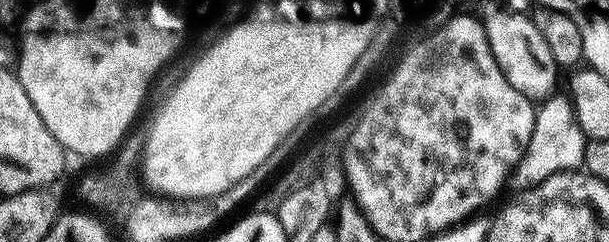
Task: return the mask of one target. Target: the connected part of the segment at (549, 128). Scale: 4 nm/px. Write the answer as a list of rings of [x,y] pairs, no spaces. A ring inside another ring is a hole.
[[[553,93],[536,108],[533,116],[531,141],[525,150],[525,156],[518,161],[511,176],[518,188],[524,189],[534,183],[554,175],[559,171],[571,171],[580,168],[585,162],[585,145],[587,136],[577,120],[572,98],[568,94]],[[542,106],[542,107],[541,107]]]

